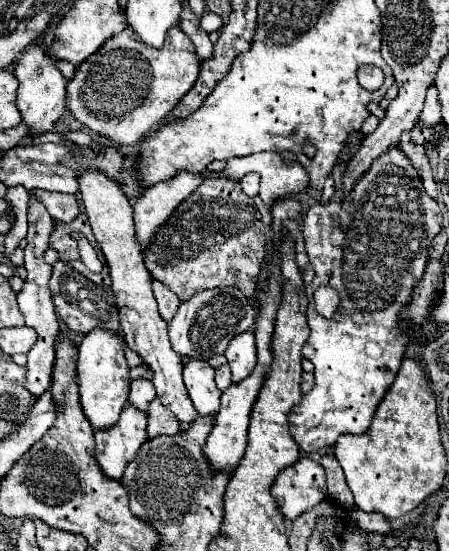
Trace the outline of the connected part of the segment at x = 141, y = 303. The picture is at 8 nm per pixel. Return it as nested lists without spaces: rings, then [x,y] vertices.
[[[89,170],[79,178],[79,194],[85,206],[85,214],[89,218],[89,224],[93,228],[95,240],[99,248],[105,254],[109,274],[111,274],[111,290],[115,294],[115,302],[119,308],[119,322],[121,322],[121,334],[129,348],[133,348],[139,356],[143,356],[143,362],[155,372],[153,386],[157,392],[157,398],[161,404],[171,410],[179,420],[179,430],[185,432],[193,420],[197,420],[197,410],[191,404],[191,398],[183,384],[183,358],[173,352],[169,336],[167,336],[167,324],[159,316],[157,302],[151,292],[151,276],[143,264],[141,246],[135,236],[133,226],[133,206],[125,192],[111,182],[103,172]]]

